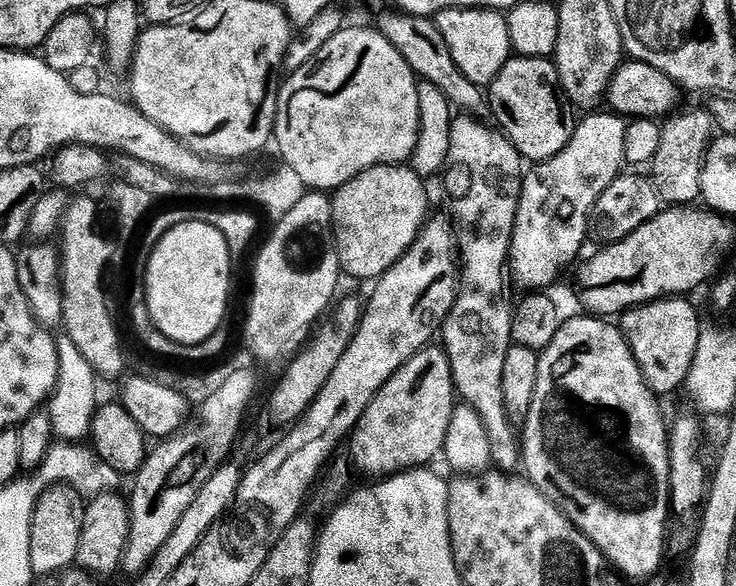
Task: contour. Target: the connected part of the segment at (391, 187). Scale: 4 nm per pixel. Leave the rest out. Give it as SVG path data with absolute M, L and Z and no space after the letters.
M376 164L368 168L357 178L362 180L364 190L354 190L352 186L337 188L331 197L332 225L336 230L336 246L334 252L340 258L340 267L345 273L357 276L360 280L375 281L384 275L395 264L405 250L416 240L417 233L423 227L428 212L428 196L424 193L421 173L412 171L411 167L400 164Z

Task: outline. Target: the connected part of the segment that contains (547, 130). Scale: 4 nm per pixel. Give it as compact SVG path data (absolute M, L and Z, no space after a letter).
M543 56L509 58L487 85L486 104L500 123L497 124L499 131L508 137L525 161L547 162L551 156L558 155L572 137L572 128L564 113L566 100L560 87L560 75L551 59Z

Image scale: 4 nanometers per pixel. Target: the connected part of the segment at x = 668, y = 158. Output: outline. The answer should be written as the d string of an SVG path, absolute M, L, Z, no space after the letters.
M692 108L684 110L680 114L675 113L667 117L660 126L660 142L658 150L650 163L650 179L655 182L655 188L663 203L670 206L688 206L695 203L700 195L700 176L704 166L704 158L707 155L708 145L710 145L714 136L714 121L711 113L707 109Z

